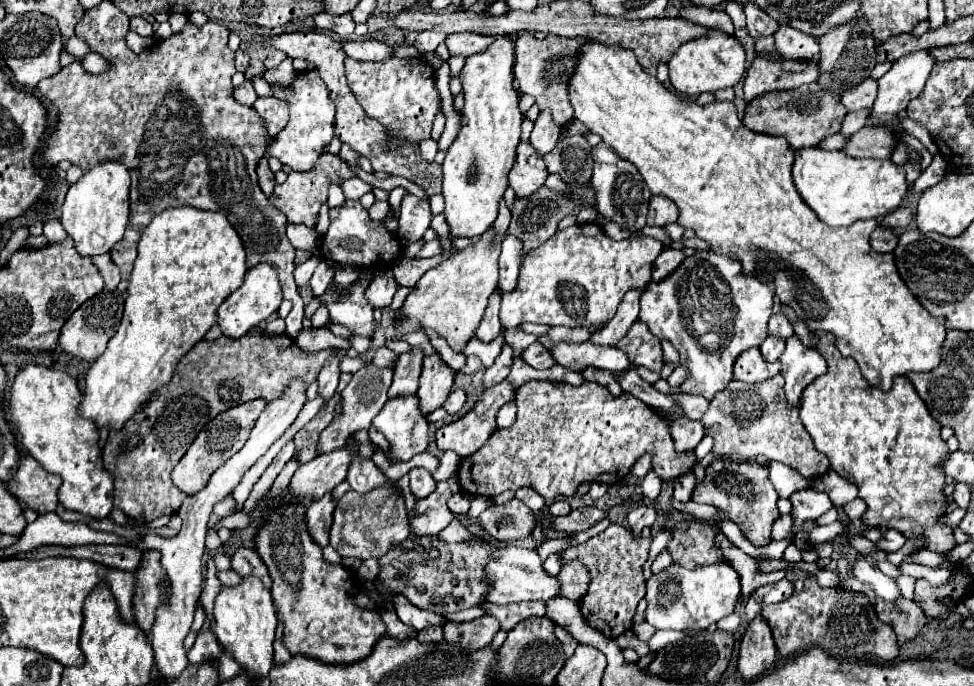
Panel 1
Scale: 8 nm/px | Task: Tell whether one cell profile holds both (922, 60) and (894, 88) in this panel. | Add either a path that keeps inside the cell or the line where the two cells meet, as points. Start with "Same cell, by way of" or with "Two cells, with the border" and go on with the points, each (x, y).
Same cell, by way of (895, 80)

